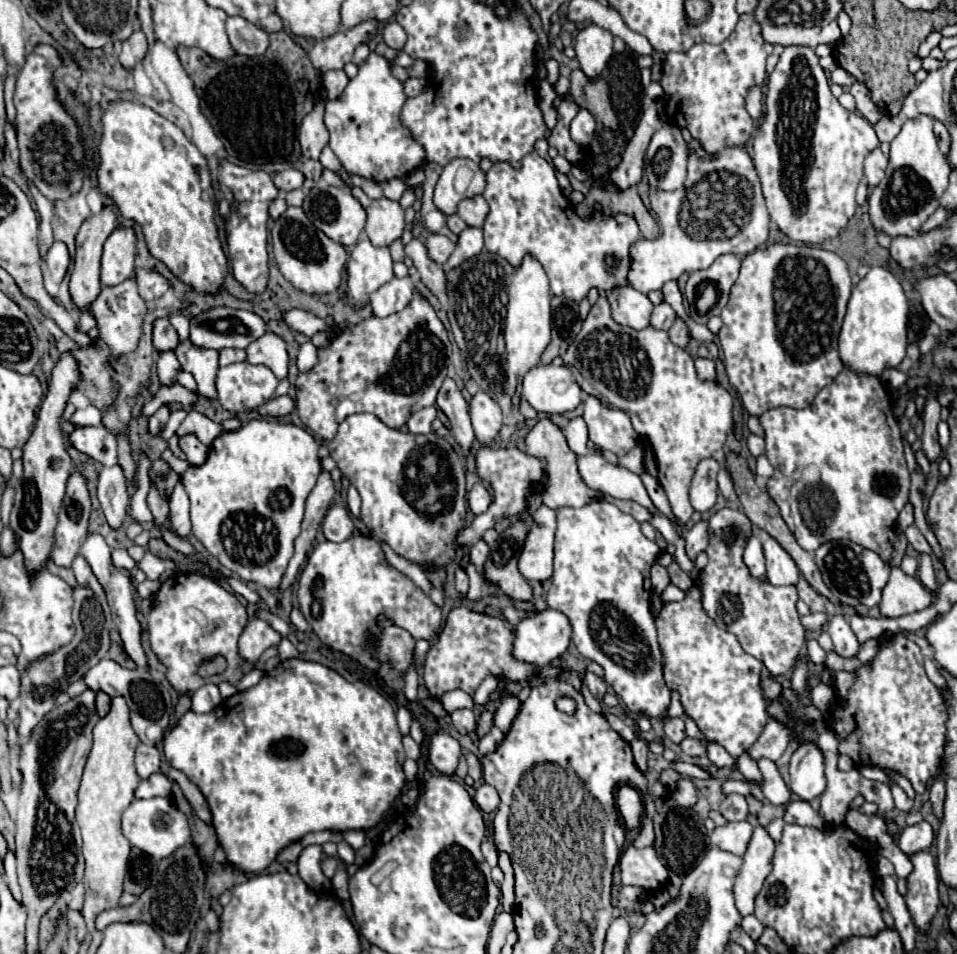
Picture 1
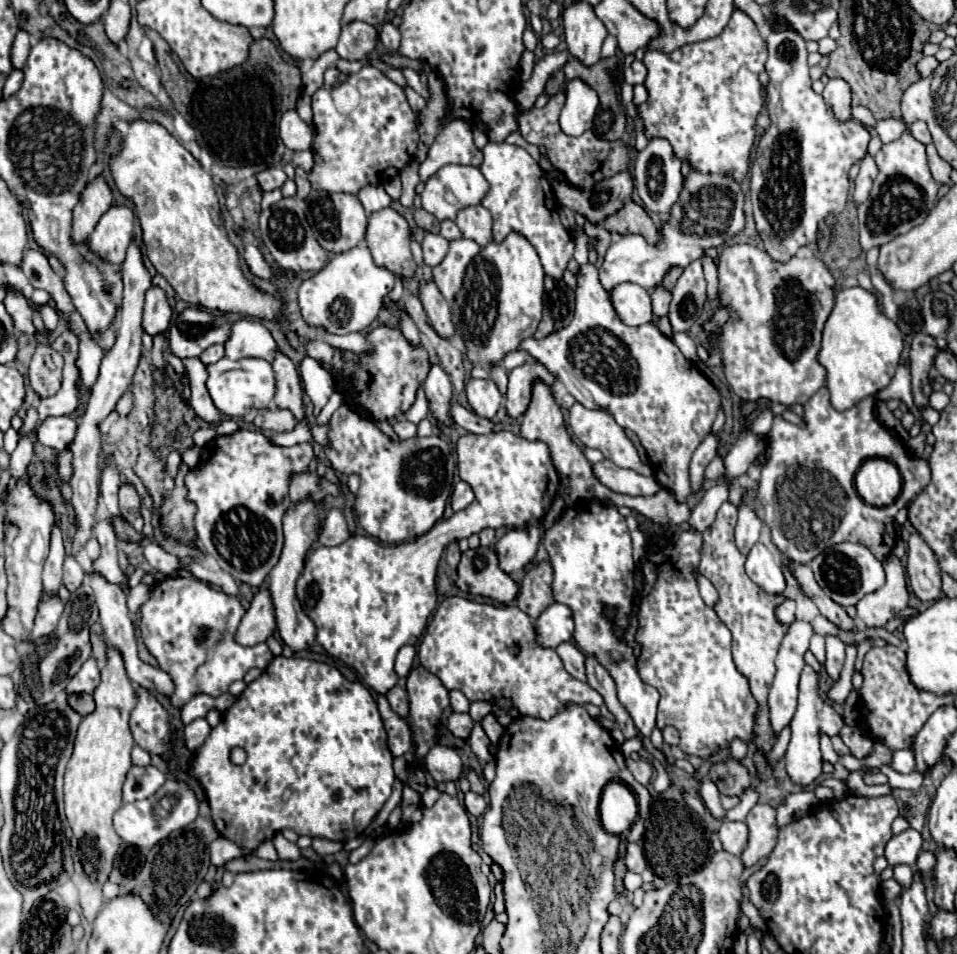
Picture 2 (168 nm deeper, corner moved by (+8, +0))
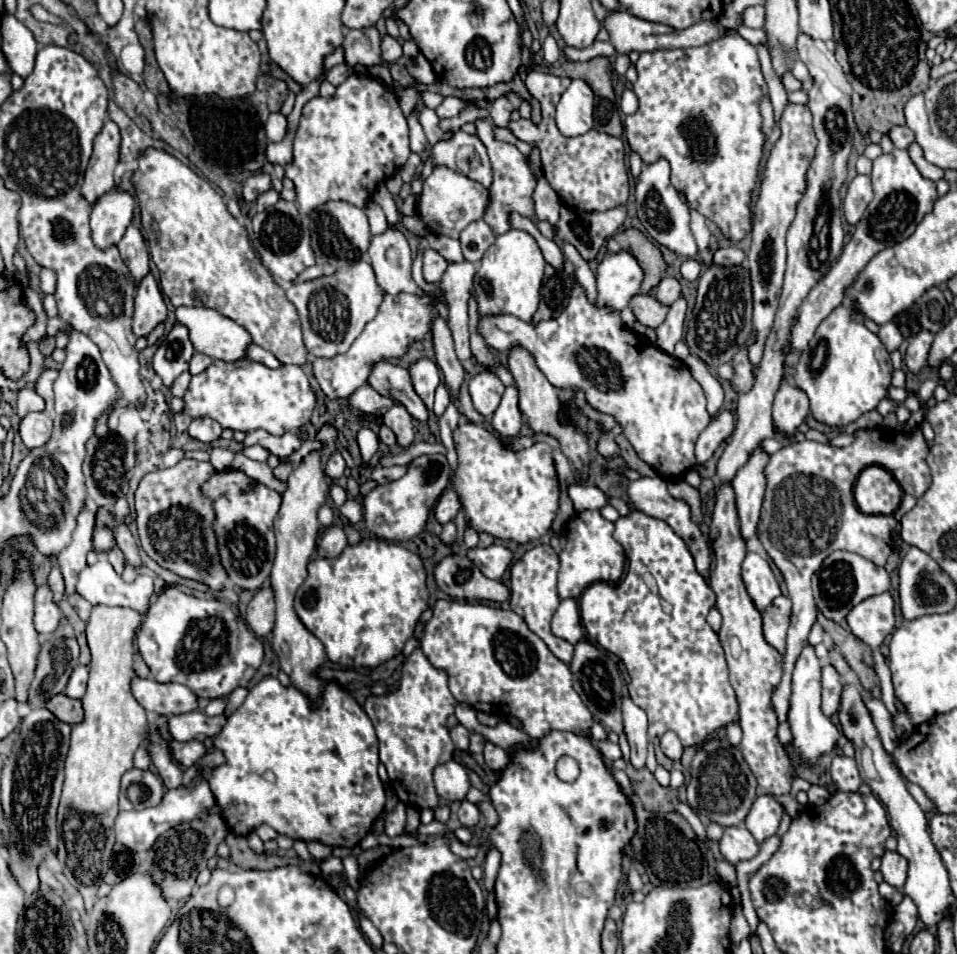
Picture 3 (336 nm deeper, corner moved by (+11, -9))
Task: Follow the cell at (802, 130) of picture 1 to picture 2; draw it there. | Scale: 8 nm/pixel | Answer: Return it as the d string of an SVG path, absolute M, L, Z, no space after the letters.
M777 26L767 38L767 46L769 60L765 64L765 70L769 74L769 84L765 88L765 106L771 118L771 126L761 134L757 144L755 160L751 164L749 194L753 202L757 232L763 238L765 250L775 260L785 262L793 254L797 254L799 248L813 244L819 238L819 232L823 230L823 220L827 220L827 216L839 216L845 210L849 192L849 168L865 156L871 134L857 120L841 122L831 116L831 106L811 86L813 80L809 76L805 40L797 32Z

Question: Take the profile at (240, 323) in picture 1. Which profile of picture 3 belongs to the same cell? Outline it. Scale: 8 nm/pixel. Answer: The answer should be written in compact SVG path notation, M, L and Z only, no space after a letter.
M180 323L172 327L172 331L164 337L160 347L152 357L152 367L156 375L162 379L166 387L172 387L176 377L182 371L188 371L188 361L194 355L192 341L188 339L188 329Z

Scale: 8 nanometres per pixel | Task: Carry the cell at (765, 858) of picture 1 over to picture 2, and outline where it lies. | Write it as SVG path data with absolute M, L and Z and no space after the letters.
M755 804L753 810L747 814L747 826L749 840L747 848L741 854L741 862L745 868L751 868L761 856L771 854L773 846L777 844L775 810L767 804Z

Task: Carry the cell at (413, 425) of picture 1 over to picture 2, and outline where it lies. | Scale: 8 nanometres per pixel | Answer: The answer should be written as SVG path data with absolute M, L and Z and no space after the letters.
M399 420L399 422L393 424L393 428L395 428L395 432L397 432L397 436L399 436L401 440L405 440L405 438L415 438L415 436L417 436L417 424L413 424L413 422L409 422L409 420Z

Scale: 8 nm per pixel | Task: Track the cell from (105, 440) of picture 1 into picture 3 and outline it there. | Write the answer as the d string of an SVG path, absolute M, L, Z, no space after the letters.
M44 411L28 413L20 419L20 437L28 449L42 447L52 435L52 419Z

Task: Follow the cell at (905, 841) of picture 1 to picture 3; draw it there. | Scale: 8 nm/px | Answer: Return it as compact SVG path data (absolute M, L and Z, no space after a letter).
M886 851L882 855L882 867L880 867L884 881L890 883L892 887L902 889L904 881L906 881L906 871L908 871L908 861L898 855L896 851Z

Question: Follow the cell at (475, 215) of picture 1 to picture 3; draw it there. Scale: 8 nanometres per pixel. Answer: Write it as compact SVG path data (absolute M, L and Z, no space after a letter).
M484 219L470 223L460 233L460 243L462 243L464 259L472 261L472 263L478 263L482 259L482 255L486 253L486 249L492 245L494 239L496 239L496 235L492 233L492 229L486 225Z

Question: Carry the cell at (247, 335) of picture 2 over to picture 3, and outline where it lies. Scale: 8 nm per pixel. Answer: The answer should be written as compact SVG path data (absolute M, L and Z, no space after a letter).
M178 307L176 309L176 319L182 323L188 333L194 349L198 353L204 353L212 359L222 359L222 361L238 361L246 357L246 347L252 343L248 331L240 327L236 321L224 317L216 309L204 309L204 307Z

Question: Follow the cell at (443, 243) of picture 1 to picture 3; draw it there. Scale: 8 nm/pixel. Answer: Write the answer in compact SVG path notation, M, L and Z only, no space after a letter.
M426 245L426 249L424 249L424 279L428 283L438 283L442 279L446 267L448 267L446 259L440 257L434 249L430 249Z

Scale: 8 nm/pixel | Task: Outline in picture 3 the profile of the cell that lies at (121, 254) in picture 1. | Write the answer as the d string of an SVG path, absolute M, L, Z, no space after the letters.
M114 187L112 191L98 197L90 211L90 227L96 247L106 249L116 245L132 221L132 211L134 197L126 191Z

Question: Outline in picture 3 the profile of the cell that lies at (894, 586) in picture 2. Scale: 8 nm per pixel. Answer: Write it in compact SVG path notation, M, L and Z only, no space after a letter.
M880 593L864 599L850 609L846 617L850 631L868 643L874 651L886 635L894 631L894 599L890 593Z

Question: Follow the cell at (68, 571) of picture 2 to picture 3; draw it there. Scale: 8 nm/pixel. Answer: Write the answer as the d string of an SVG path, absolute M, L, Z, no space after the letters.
M52 567L50 575L48 575L48 581L46 585L52 589L52 595L54 595L54 601L60 603L62 597L64 597L64 579L62 579L62 573L60 573L60 567Z

